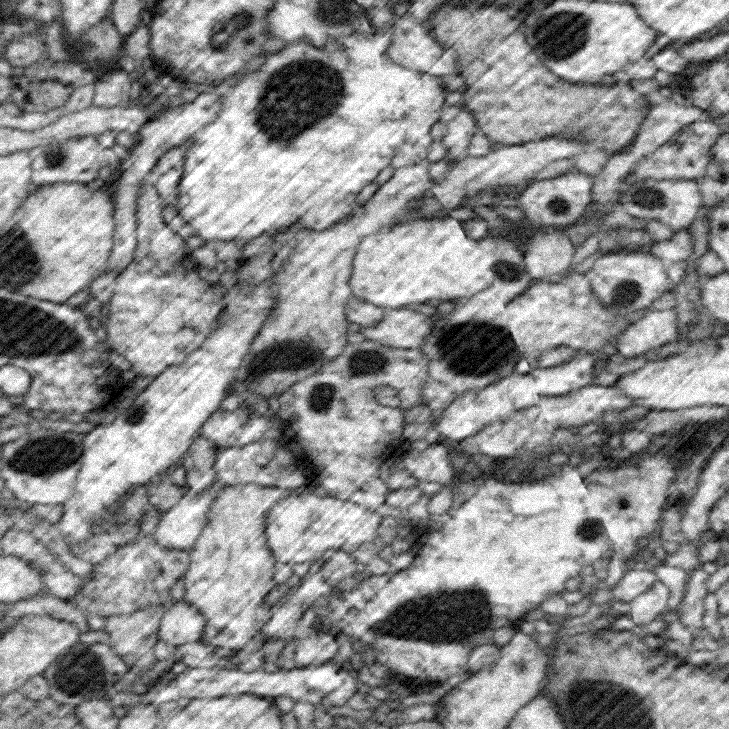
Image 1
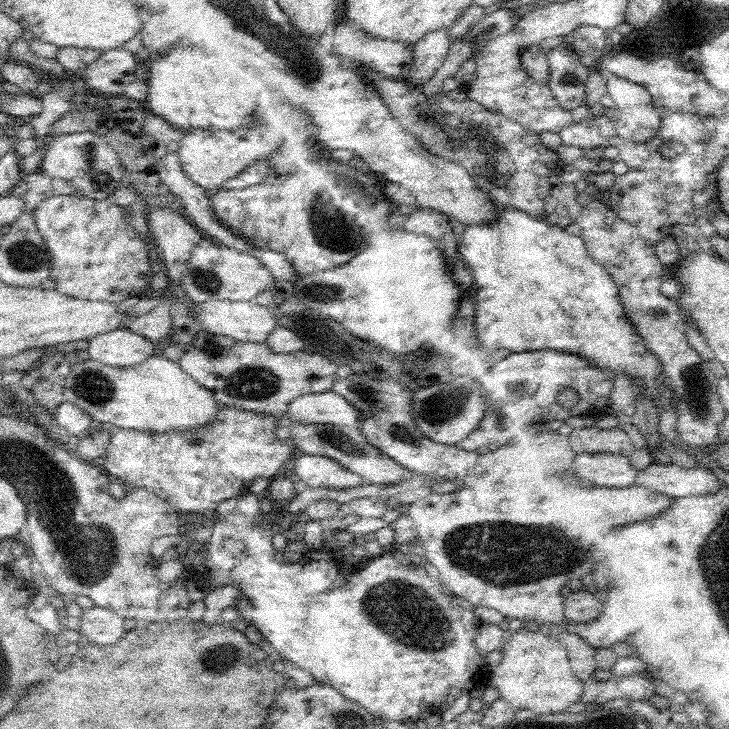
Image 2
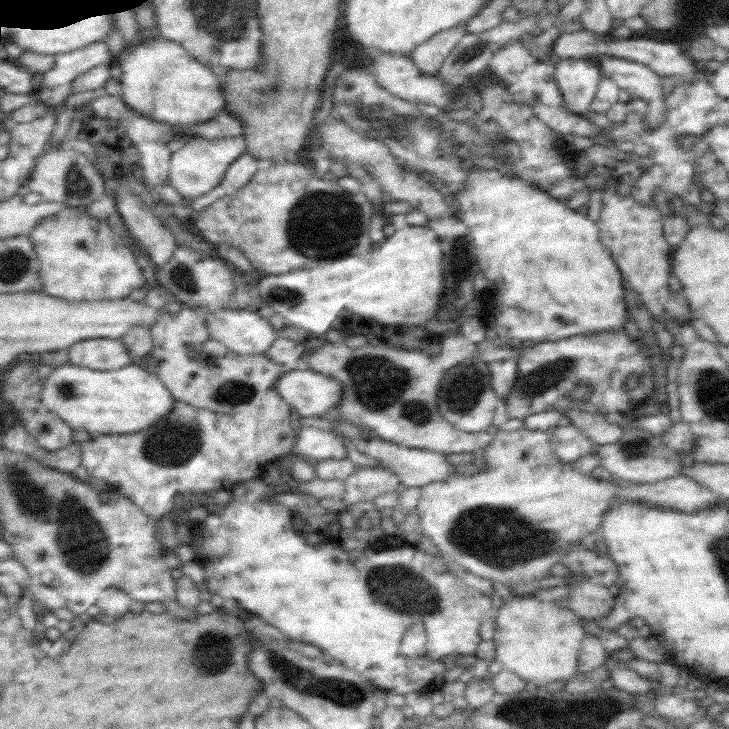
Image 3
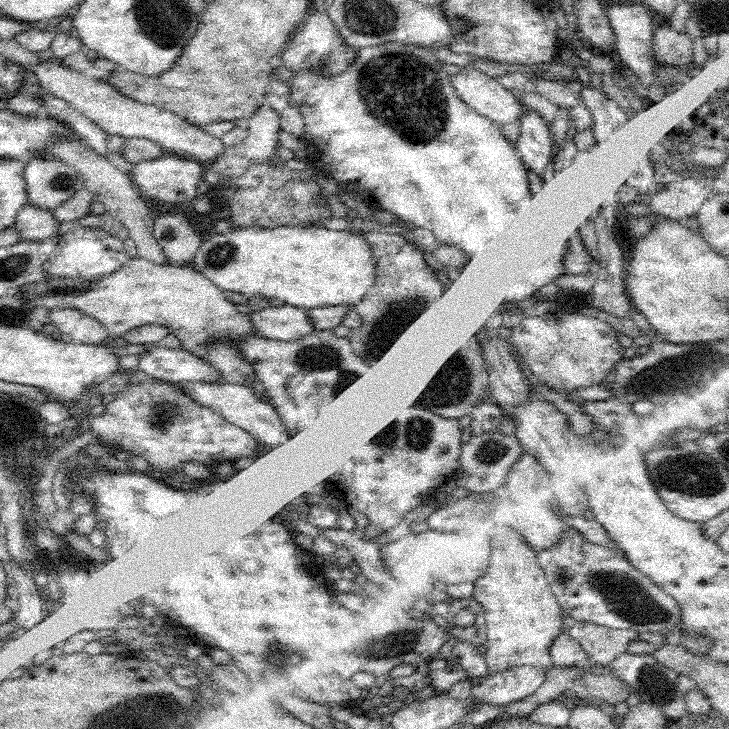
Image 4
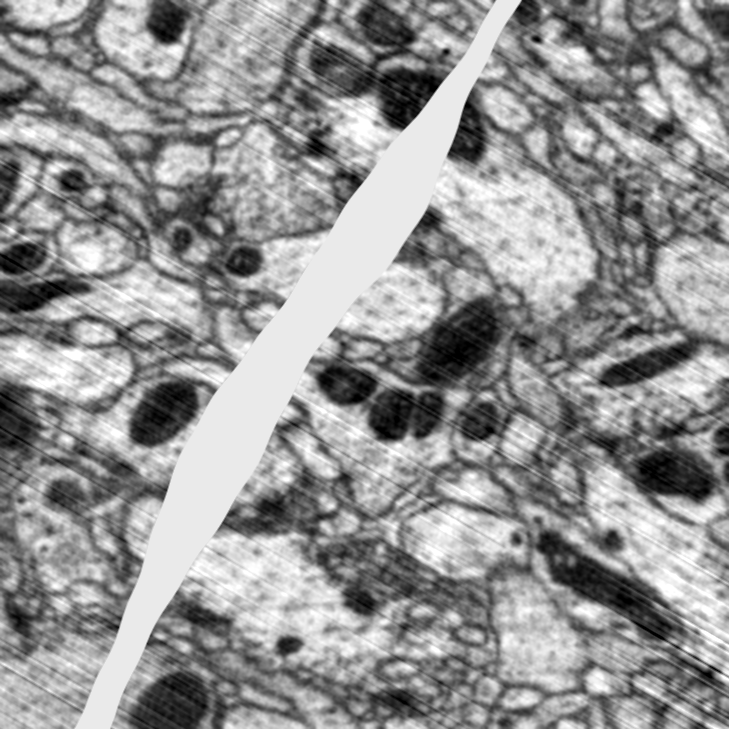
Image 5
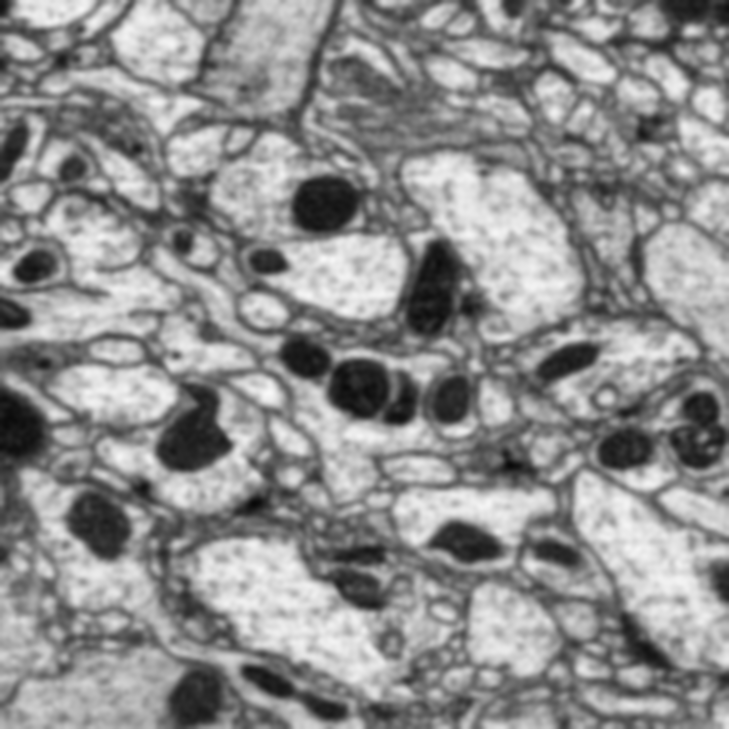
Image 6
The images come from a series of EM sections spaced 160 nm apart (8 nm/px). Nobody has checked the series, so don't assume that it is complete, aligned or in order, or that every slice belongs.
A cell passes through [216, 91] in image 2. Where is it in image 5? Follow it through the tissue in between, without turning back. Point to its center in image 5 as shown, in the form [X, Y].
[144, 30]

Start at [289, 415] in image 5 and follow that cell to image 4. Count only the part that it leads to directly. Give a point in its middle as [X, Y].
[175, 366]

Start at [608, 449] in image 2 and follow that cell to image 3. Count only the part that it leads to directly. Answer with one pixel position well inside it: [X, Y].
[601, 433]

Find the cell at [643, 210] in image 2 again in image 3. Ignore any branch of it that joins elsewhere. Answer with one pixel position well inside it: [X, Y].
[697, 110]

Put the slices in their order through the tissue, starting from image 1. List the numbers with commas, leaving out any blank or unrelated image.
1, 4, 5, 6, 3, 2

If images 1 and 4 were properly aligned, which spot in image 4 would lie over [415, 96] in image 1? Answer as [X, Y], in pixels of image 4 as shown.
[302, 79]

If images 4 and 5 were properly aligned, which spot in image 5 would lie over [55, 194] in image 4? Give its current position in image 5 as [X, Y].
[64, 195]

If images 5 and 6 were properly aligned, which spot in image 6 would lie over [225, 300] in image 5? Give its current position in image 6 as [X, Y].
[229, 297]

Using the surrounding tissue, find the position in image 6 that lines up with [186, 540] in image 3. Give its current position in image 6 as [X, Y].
[184, 565]

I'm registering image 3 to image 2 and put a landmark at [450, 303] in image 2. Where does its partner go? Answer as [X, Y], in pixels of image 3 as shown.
[468, 294]

